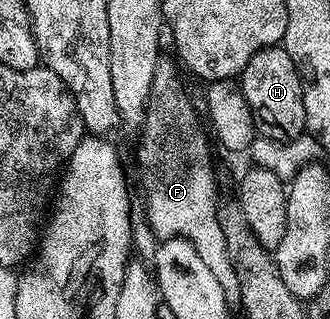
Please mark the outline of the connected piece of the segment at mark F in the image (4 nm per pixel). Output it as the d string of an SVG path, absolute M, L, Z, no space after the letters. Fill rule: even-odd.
M166 58L156 65L151 93L143 109L143 123L138 129L139 149L135 152L135 160L139 163L139 184L147 203L145 219L160 241L170 240L173 236L191 240L205 266L209 266L217 282L221 282L227 301L235 302L239 299L239 283L229 250L225 248L225 234L221 234L221 195L215 185L215 172L211 169L212 141L201 123L200 113L199 116L195 113L183 89L180 69L176 68Z

